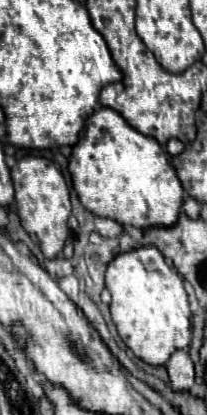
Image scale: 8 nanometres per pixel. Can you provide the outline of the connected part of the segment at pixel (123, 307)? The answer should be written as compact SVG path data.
M141 247L117 255L105 273L111 293L111 317L125 345L149 365L165 365L167 359L191 343L191 311L183 281L155 247Z

